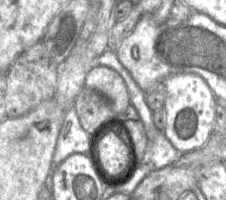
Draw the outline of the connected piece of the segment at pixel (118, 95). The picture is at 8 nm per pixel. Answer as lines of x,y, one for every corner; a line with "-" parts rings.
93,67
85,78
85,87
107,98
116,115
122,114
131,104
125,81
109,67

